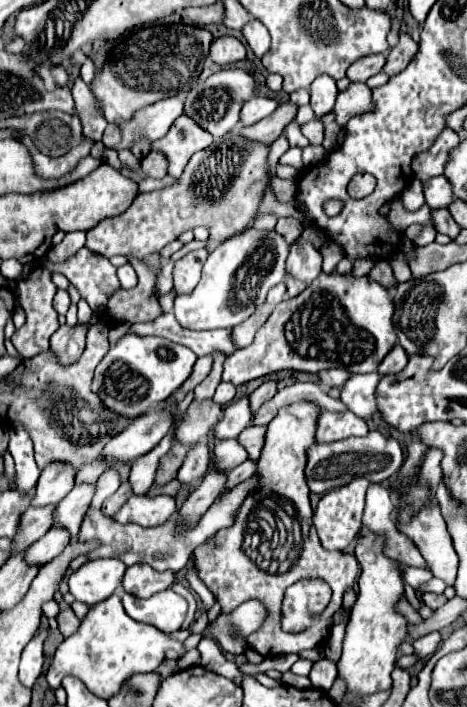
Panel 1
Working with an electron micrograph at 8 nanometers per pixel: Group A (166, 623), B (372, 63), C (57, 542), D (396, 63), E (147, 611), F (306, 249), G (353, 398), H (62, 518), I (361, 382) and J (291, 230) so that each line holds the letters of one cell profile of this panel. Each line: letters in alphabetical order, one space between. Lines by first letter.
A E
B
C
D
F
G I
H
J

